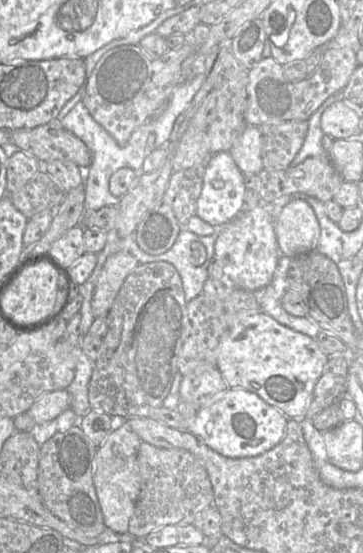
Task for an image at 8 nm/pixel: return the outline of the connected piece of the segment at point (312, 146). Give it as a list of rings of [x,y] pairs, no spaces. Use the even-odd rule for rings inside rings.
[[[342,92],[332,94],[309,117],[308,130],[304,143],[295,158],[292,160],[290,166],[297,166],[309,157],[318,157],[327,154],[322,146],[324,133],[321,129],[321,116],[330,105],[341,100],[343,100]]]

